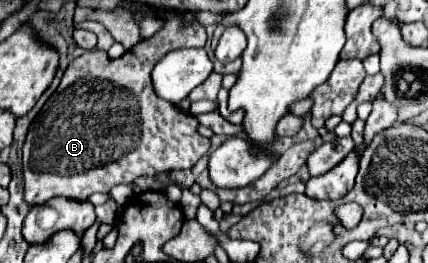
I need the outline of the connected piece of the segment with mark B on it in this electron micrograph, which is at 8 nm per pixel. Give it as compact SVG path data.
M171 16L163 20L163 28L151 38L141 40L121 58L113 60L103 50L87 50L75 58L53 96L45 102L37 118L33 120L27 140L23 144L23 176L25 176L25 200L35 204L45 204L55 196L87 200L95 192L109 192L117 184L131 184L139 176L155 176L171 170L191 168L209 150L209 140L197 134L197 118L179 110L175 104L159 98L151 84L151 70L171 50L177 48L203 48L205 28L199 22L183 24L181 16Z

